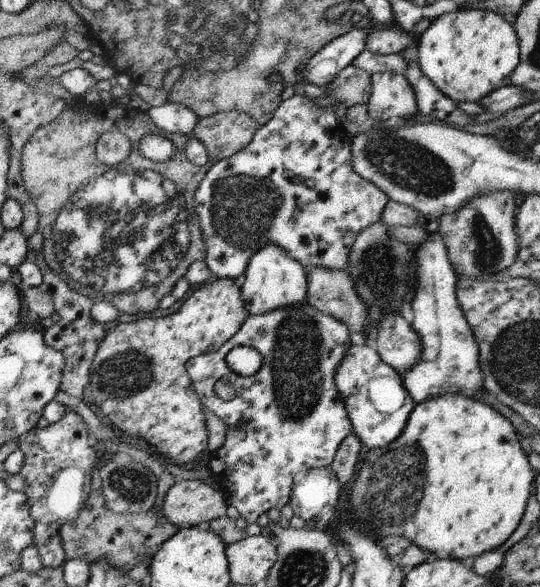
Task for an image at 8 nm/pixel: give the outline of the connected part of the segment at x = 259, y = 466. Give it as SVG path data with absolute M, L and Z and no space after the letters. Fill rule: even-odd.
M308 303L294 304L293 306L286 306L285 308L262 315L248 316L247 321L243 323L242 329L236 333L234 338L224 343L218 351L206 352L205 354L199 355L199 357L190 359L187 371L190 373L191 382L194 384L194 390L197 396L203 402L204 409L217 415L228 426L223 446L211 455L206 467L210 469L210 473L217 479L219 485L225 491L225 494L228 494L229 505L236 507L238 513L240 513L249 524L256 522L262 513L266 513L266 511L270 511L272 508L280 510L286 503L290 503L291 493L297 480L303 478L304 475L308 474L312 469L330 466L342 440L348 434L353 433L351 418L347 412L346 400L335 384L336 369L338 369L340 361L346 357L346 353L348 353L348 349L350 349L351 342L349 333L350 329L348 329L347 325L337 320L334 316L329 316ZM236 346L252 346L263 355L262 367L253 376L239 376L227 367L225 360L226 354ZM222 377L228 377L236 390L236 395L231 401L223 401L213 390L214 383L217 379L222 379Z

